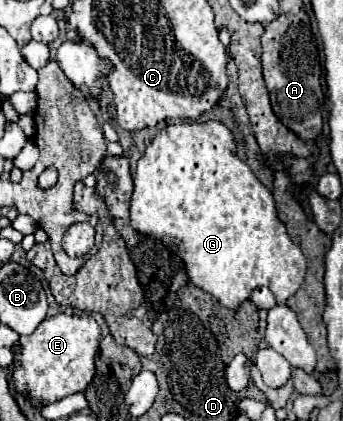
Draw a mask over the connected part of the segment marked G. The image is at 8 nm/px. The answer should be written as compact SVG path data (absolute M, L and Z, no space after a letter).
M218 121L166 125L146 147L144 157L136 163L134 193L130 201L130 227L142 235L160 239L186 263L192 283L210 293L230 311L240 309L252 297L256 287L270 287L278 305L294 295L306 275L306 257L286 235L274 207L272 193L254 177L244 161L232 155L232 133Z

